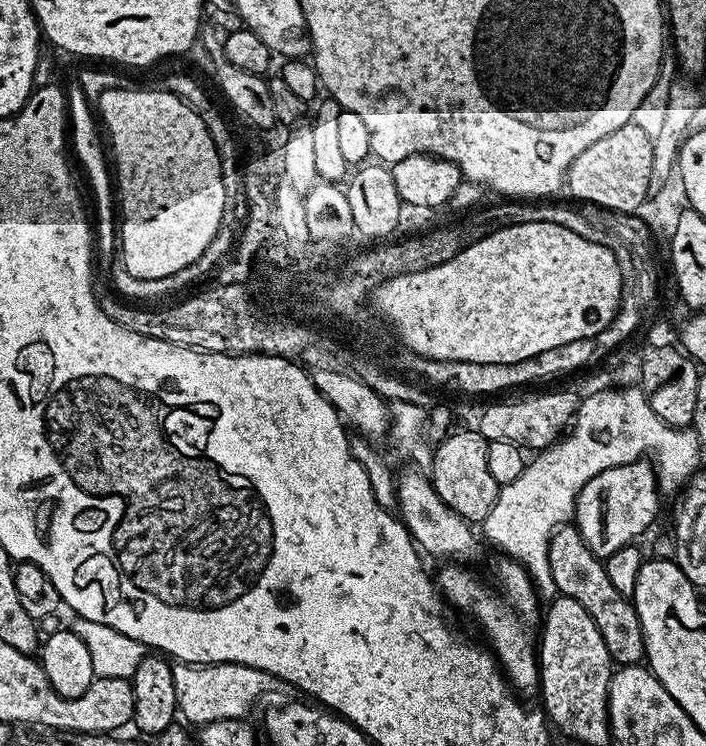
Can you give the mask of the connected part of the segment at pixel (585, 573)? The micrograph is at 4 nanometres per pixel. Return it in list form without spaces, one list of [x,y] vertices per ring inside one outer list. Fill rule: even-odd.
[[[561,523],[553,531],[552,537],[548,539],[548,557],[553,589],[561,596],[569,596],[582,602],[582,610],[586,610],[586,614],[594,618],[594,626],[598,626],[598,634],[602,634],[602,642],[606,642],[606,650],[613,665],[639,665],[645,655],[644,635],[636,605],[629,597],[618,594],[618,590],[610,582],[610,574],[606,574],[604,560],[595,556],[590,546],[586,546],[575,523]]]

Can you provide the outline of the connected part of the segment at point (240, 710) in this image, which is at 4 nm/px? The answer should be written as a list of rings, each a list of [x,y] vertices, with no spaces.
[[[172,664],[174,694],[179,715],[189,725],[201,726],[220,719],[247,717],[252,707],[278,684],[275,676],[245,664]]]

